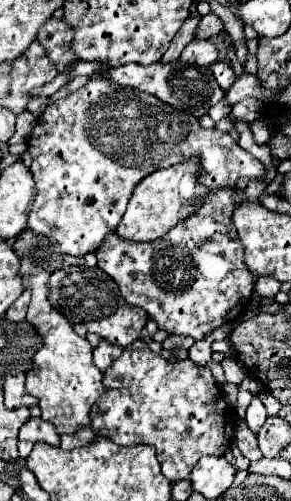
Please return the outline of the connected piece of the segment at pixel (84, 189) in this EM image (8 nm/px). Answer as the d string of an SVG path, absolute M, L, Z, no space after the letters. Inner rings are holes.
M93 75L81 89L49 105L37 119L27 147L33 157L31 173L37 185L27 229L35 235L49 237L55 247L59 247L59 253L67 255L87 255L97 251L105 235L117 229L135 185L157 169L165 169L179 161L197 157L201 161L198 181L209 189L231 187L239 177L259 179L265 175L263 163L241 149L229 137L229 133L203 129L199 119L191 113L175 109L153 95L139 93L129 87L119 87L109 79L99 79L99 75Z

